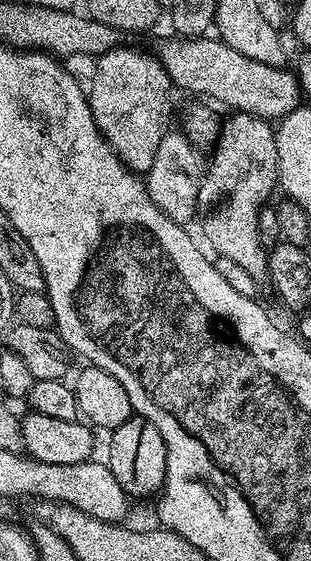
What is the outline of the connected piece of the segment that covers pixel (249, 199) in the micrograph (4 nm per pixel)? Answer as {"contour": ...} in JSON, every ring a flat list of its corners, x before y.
{"contour":[[233,111,227,121,223,121,220,135,211,149,212,161,207,161,206,171,200,177,200,193,198,194,198,220,200,228,208,239,208,244,213,248,216,256,230,258,246,274,253,276,257,282,263,281,268,274,268,252,258,238,258,214,261,208,269,203,268,195,276,192,278,170,278,153,275,146,276,129,269,121,261,116,251,116,245,112]]}

